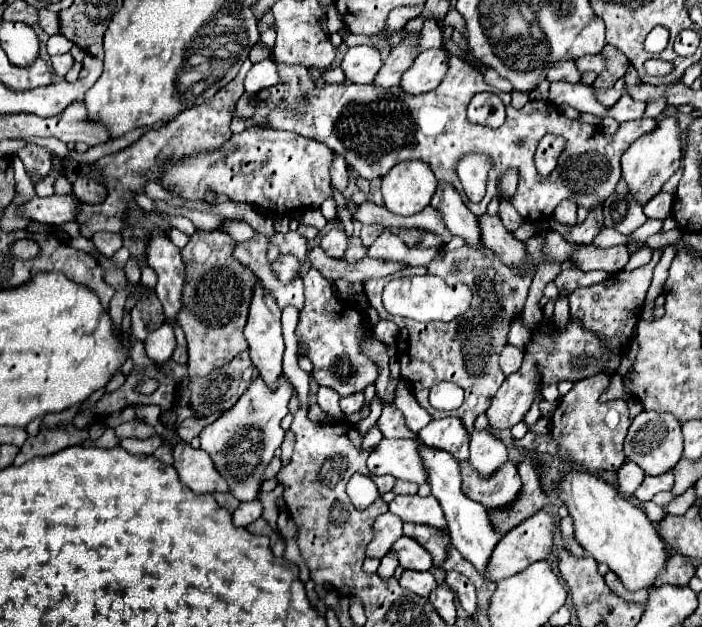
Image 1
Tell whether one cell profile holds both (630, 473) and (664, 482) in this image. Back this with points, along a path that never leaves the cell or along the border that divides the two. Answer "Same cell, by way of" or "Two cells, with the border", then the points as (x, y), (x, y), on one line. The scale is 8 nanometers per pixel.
Two cells, with the border (632, 498), (632, 495), (635, 493), (635, 490), (641, 485), (641, 482), (645, 479), (646, 475)

